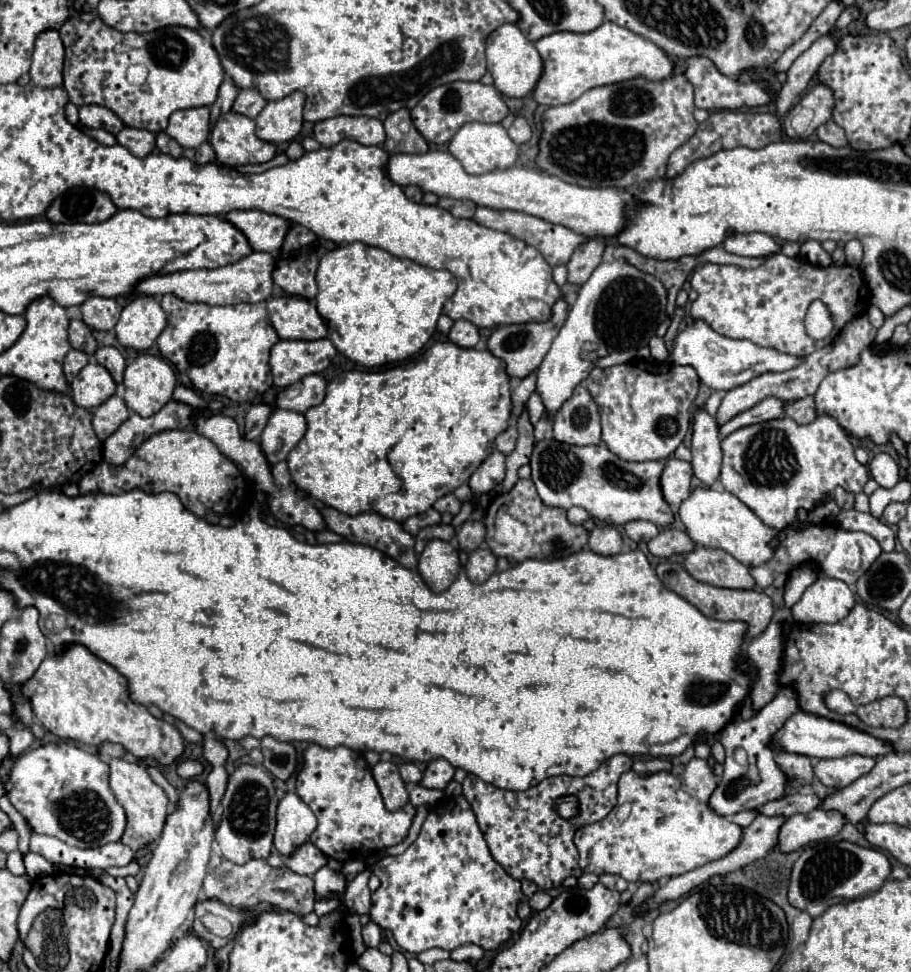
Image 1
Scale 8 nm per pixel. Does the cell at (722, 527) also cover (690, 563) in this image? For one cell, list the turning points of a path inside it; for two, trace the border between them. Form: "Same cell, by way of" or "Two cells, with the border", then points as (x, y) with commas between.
Two cells, with the border (697, 546), (721, 548), (721, 550), (725, 550), (725, 552), (734, 556), (741, 564), (750, 569)

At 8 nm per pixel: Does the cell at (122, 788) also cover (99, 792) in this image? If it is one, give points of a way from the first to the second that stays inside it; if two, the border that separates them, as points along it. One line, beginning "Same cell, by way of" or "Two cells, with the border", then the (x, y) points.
Two cells, with the border (107, 762), (110, 768), (109, 786), (117, 802), (125, 810), (127, 819), (125, 831), (120, 841)

